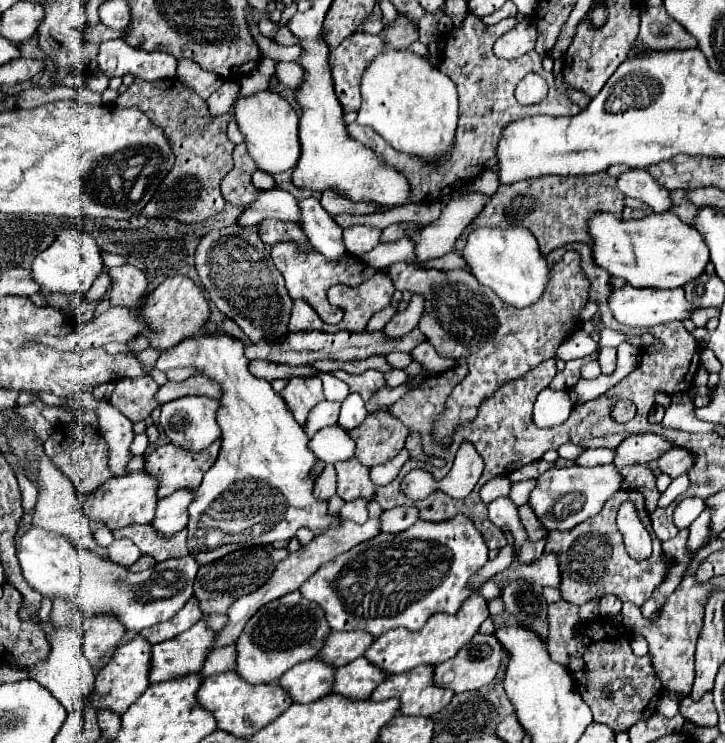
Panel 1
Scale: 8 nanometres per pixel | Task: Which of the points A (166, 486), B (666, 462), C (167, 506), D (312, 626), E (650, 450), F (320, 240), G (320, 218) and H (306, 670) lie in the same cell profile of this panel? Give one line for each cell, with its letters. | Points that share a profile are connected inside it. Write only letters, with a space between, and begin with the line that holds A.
A
B
C
D
E
F G
H

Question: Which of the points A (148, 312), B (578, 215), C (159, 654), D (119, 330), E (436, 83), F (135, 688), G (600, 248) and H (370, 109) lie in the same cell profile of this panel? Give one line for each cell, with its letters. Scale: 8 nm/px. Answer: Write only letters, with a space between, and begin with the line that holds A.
A D
B
C
E H
F
G

